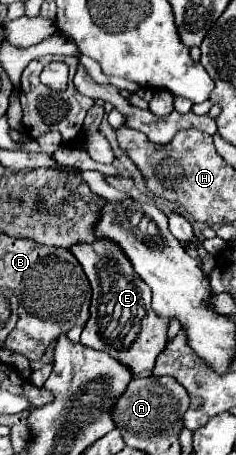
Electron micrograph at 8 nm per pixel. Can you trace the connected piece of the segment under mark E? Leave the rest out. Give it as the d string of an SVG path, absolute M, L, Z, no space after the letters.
M99 237L93 243L77 243L77 245L73 245L71 253L81 263L83 271L91 283L91 289L93 289L91 317L81 333L81 343L87 347L99 349L99 351L107 351L111 357L123 361L129 369L133 369L133 375L141 375L141 373L151 371L157 355L167 345L169 321L157 317L155 311L151 309L151 293L149 293L147 283L141 277L137 277L131 261L125 257L125 253L121 253L121 249L117 249L117 245L113 245L111 241L105 241L105 237Z

